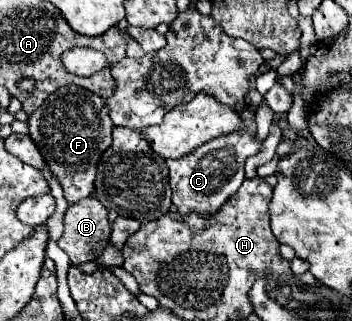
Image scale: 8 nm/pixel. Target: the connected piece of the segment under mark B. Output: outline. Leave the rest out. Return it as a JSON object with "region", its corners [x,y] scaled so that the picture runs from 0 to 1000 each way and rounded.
{"region":[[[270,614],[196,639],[179,701],[185,720],[162,763],[196,794],[202,826],[270,813],[310,757],[315,701],[304,688],[304,651]]]}

